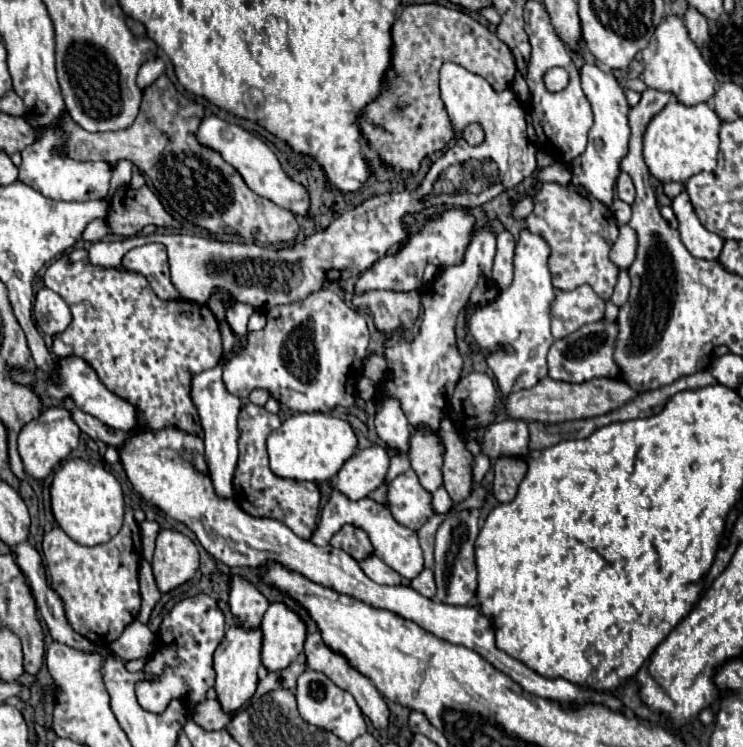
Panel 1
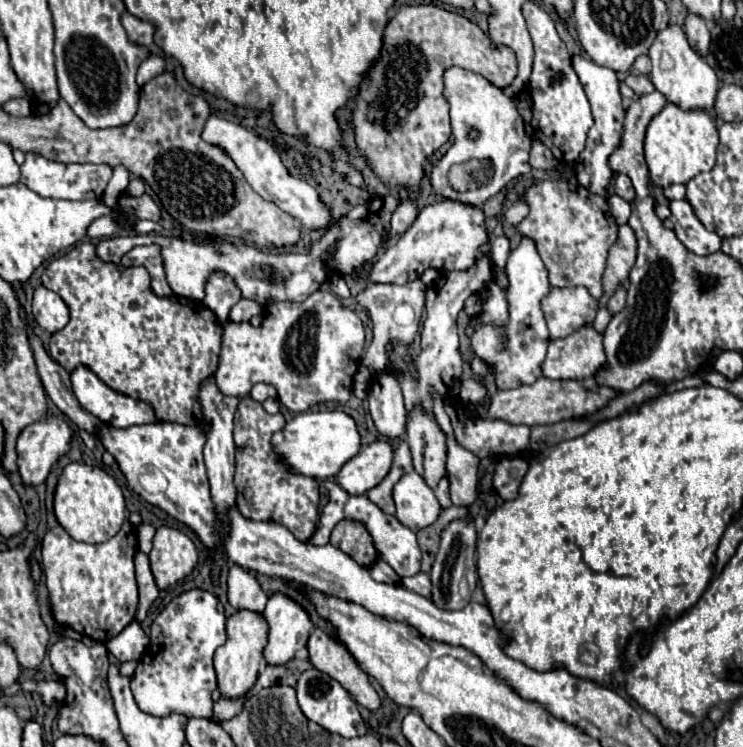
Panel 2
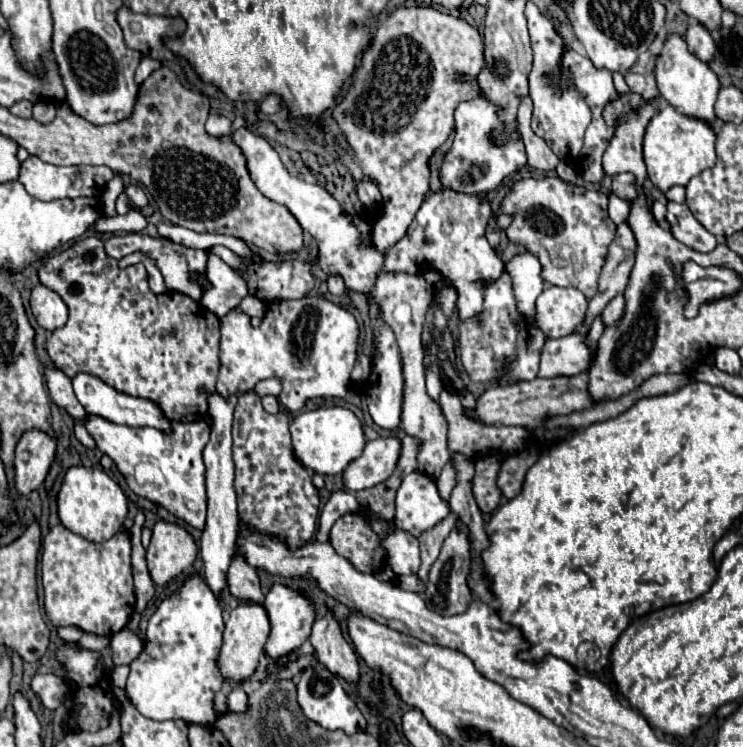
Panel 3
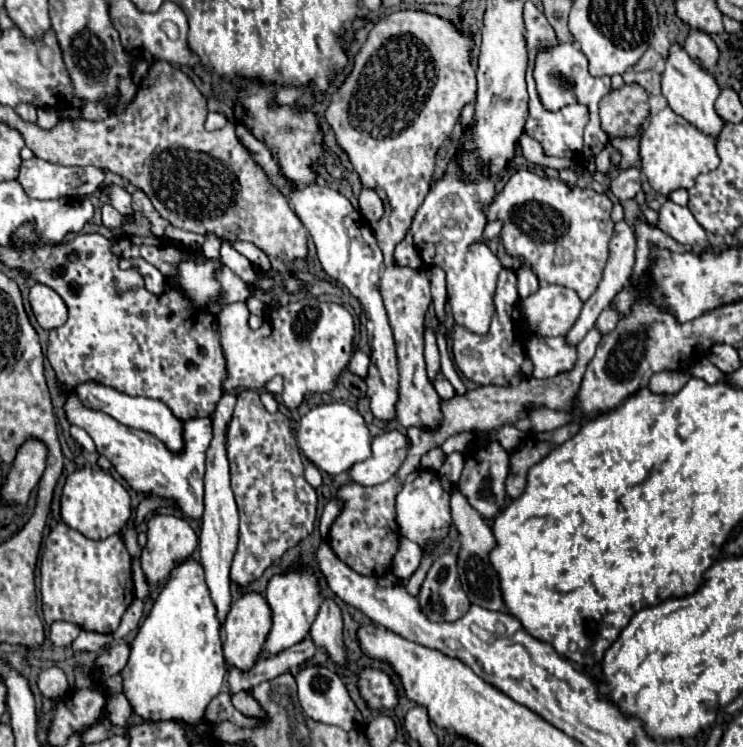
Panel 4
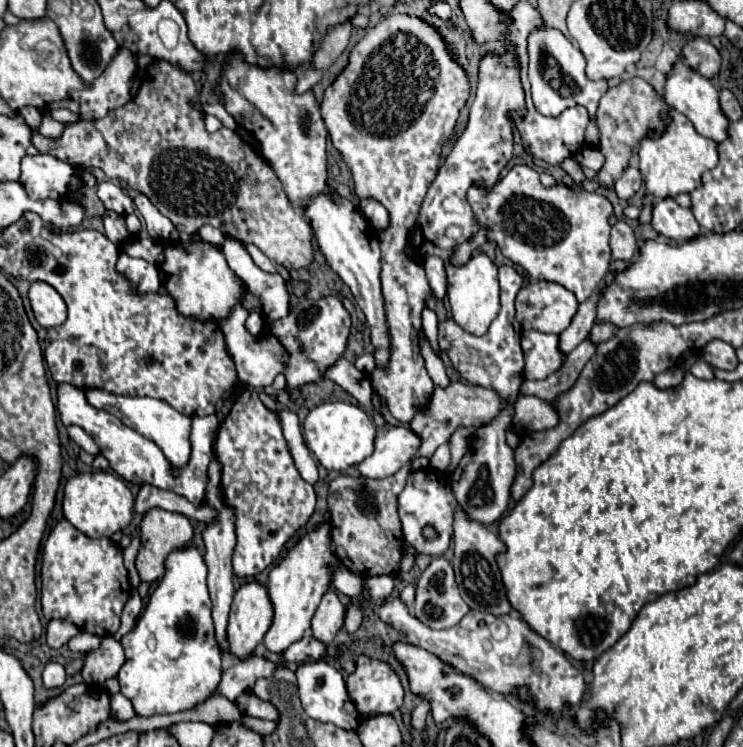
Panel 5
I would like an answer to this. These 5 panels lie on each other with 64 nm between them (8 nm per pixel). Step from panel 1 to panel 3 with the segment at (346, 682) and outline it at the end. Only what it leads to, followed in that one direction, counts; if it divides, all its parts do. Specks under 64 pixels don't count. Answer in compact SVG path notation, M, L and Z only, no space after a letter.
M328 612L324 618L314 622L310 644L314 648L316 660L330 670L332 674L344 678L348 684L356 686L360 680L360 666L358 658L348 644L348 640L342 636L338 622Z

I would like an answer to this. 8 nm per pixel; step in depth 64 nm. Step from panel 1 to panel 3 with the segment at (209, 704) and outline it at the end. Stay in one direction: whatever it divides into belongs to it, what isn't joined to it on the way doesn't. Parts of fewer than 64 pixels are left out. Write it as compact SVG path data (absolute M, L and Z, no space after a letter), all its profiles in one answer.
M236 688L226 696L226 712L224 714L240 714L246 710L246 704L248 704L246 692L242 688Z

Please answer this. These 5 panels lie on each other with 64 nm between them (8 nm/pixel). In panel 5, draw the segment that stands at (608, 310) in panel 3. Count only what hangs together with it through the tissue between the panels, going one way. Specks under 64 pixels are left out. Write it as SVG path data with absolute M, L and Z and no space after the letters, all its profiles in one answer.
M598 322L598 324L594 324L590 338L594 344L600 344L600 342L608 340L608 336L612 336L612 332L614 332L614 326L610 322Z

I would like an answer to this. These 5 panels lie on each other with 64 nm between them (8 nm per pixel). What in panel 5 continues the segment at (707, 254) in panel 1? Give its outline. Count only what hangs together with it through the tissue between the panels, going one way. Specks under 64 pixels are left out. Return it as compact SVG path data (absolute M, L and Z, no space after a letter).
M664 198L656 202L652 210L652 226L664 238L670 238L676 242L688 242L700 236L702 232L690 208L678 206L672 198Z

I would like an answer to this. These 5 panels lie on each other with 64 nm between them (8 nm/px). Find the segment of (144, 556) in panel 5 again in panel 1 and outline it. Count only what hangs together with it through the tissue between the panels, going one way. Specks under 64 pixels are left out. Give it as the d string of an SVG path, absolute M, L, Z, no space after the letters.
M160 530L152 570L158 590L164 594L192 580L198 572L198 550L194 542L176 530Z

